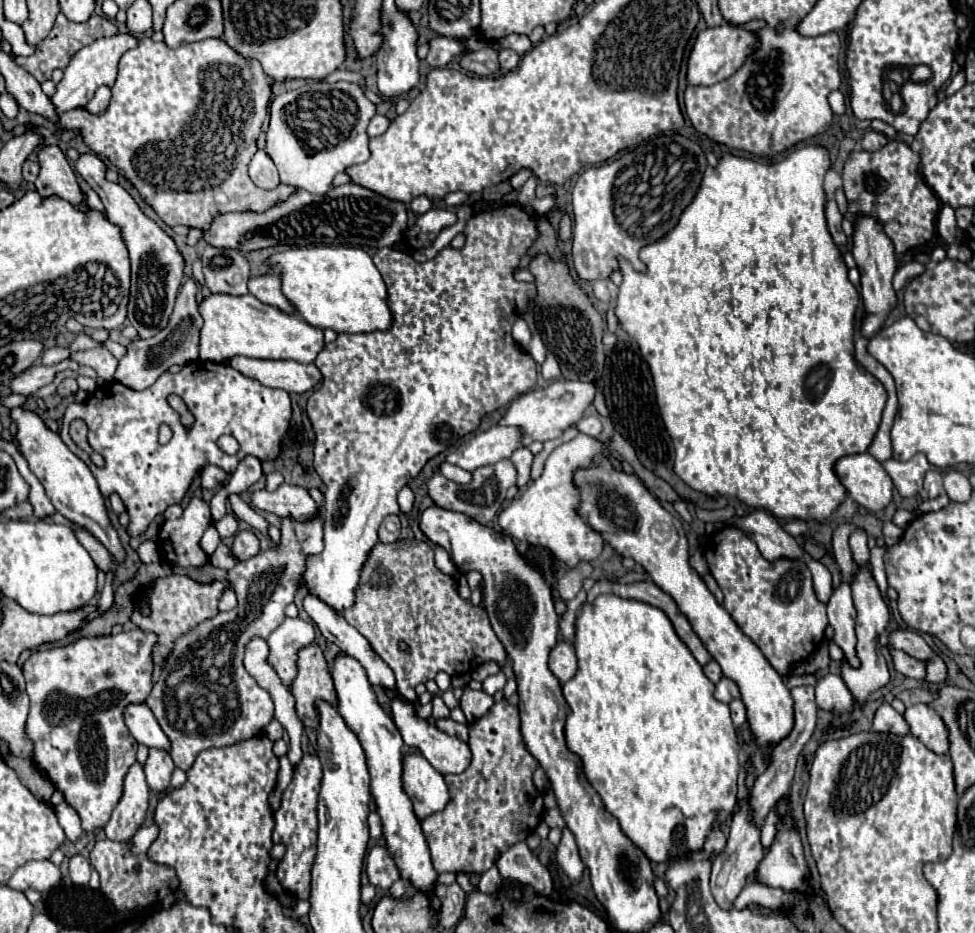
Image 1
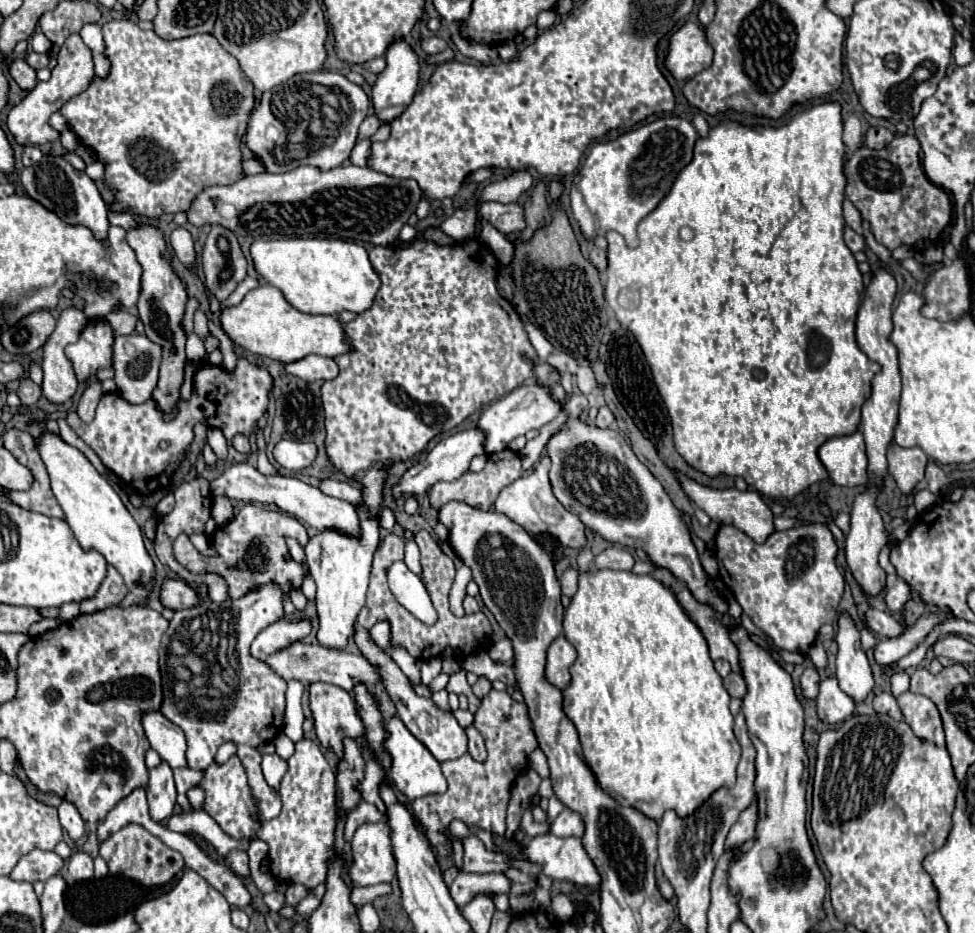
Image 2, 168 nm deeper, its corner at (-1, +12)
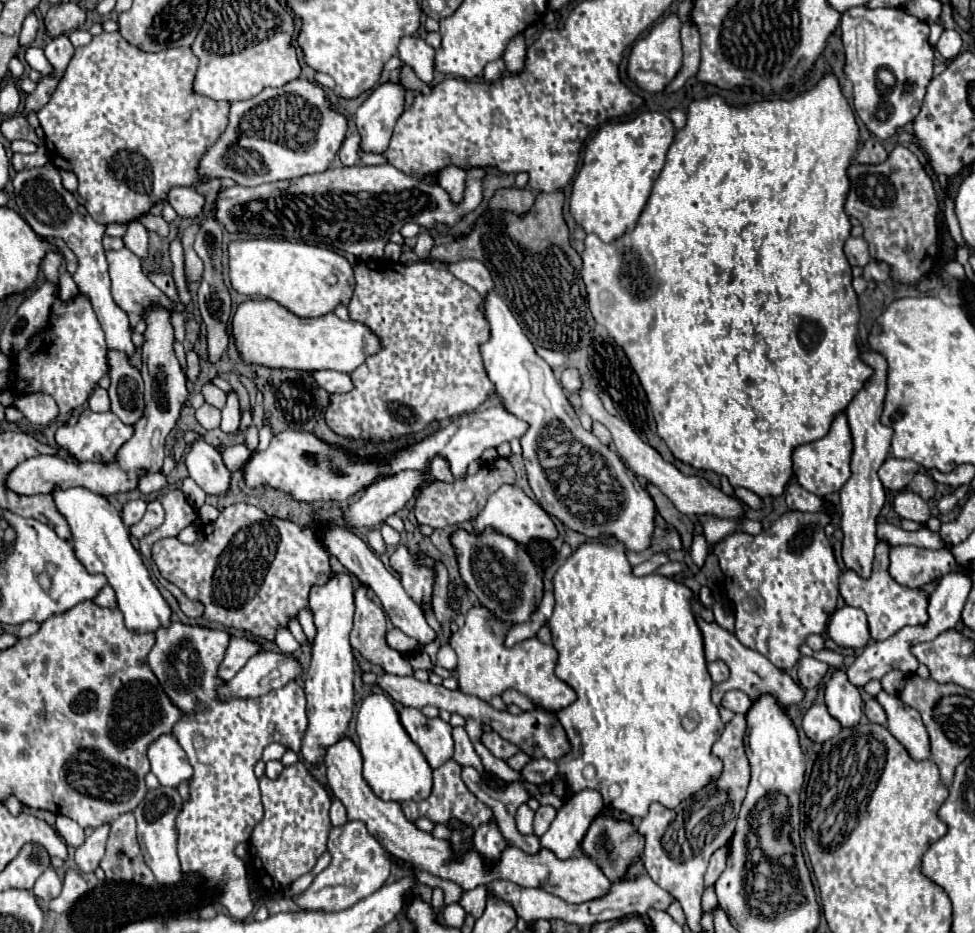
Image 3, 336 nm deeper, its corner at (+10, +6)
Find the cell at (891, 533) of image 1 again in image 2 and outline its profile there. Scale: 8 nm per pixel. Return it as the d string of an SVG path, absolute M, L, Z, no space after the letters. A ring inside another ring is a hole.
M895 443L889 445L887 449L887 461L889 461L889 473L897 481L902 492L901 507L905 505L907 493L923 479L925 465L927 465L927 455L919 447L909 447L903 449Z

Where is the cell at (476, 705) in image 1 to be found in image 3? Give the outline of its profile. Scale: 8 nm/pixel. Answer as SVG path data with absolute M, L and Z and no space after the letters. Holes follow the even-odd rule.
M476 605L466 613L464 627L458 629L458 633L454 633L450 639L450 647L454 647L458 655L456 679L460 691L490 701L494 695L502 695L506 689L516 689L518 693L532 699L542 711L560 711L574 703L574 689L554 675L558 659L556 649L538 641L538 637L526 639L514 647L506 647L504 639L510 627L512 623L498 621L494 613L482 605Z

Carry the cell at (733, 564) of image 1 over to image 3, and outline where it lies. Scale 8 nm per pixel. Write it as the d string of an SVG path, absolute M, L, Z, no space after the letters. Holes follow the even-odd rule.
M824 501L820 513L788 511L776 525L758 535L724 537L714 553L726 577L726 597L736 611L736 637L786 671L800 659L798 647L810 633L826 633L828 617L838 601L838 563L824 533L836 505ZM828 609L828 615L826 615Z

